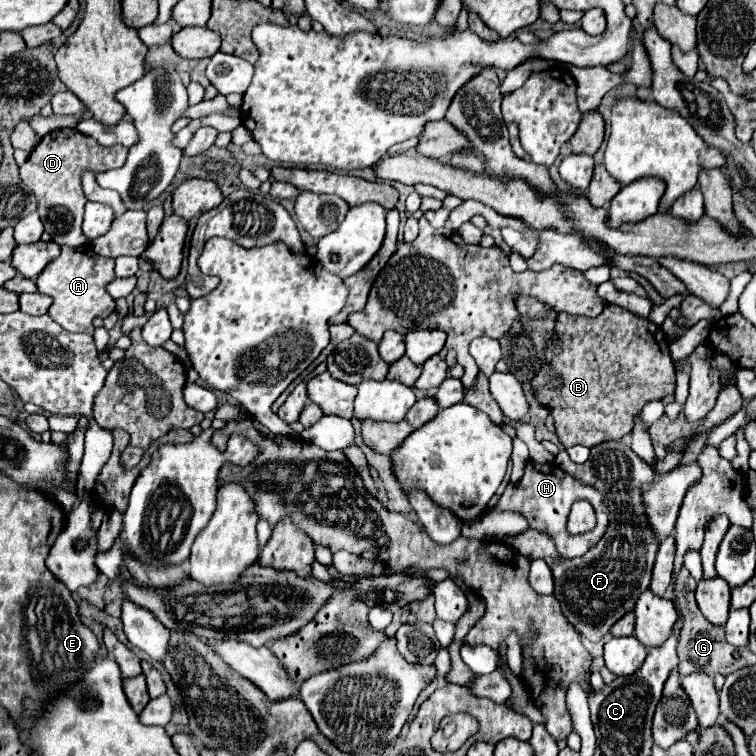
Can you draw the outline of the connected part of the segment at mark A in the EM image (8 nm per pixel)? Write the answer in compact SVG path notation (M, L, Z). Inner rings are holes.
M82 245L82 247L62 247L60 257L52 261L52 265L44 269L44 273L38 275L36 285L40 293L50 295L54 299L48 315L58 325L62 325L70 333L94 335L94 325L92 325L94 317L106 319L116 307L116 301L106 291L106 285L112 279L116 279L114 259L104 259L92 249L92 245Z

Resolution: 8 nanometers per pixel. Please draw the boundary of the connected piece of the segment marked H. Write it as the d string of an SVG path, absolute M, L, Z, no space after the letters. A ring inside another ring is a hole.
M528 461L526 467L524 467L524 475L520 481L510 481L500 497L500 501L496 503L494 511L520 511L524 513L524 517L528 519L528 525L532 529L538 529L538 531L546 531L560 557L564 559L572 559L572 557L580 557L584 555L602 535L604 535L604 529L608 525L608 513L604 509L604 503L602 503L602 497L600 493L596 493L596 489L592 489L590 485L582 485L578 483L574 477L570 477L566 471L562 471L558 465L554 463L546 463L546 465L540 465L536 461ZM578 499L586 499L592 503L594 511L596 511L596 527L588 533L578 533L578 535L568 535L566 531L566 519L568 519L568 513L570 513L570 507L574 501Z

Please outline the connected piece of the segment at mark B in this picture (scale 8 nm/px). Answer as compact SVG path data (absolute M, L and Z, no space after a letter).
M606 305L604 311L594 319L560 313L554 335L556 339L546 353L544 365L536 371L532 387L538 393L540 403L550 409L556 423L556 433L566 449L572 445L594 447L604 441L622 439L630 433L634 415L640 413L648 401L660 401L676 391L676 371L666 335L662 327L650 319L638 317L618 305Z

